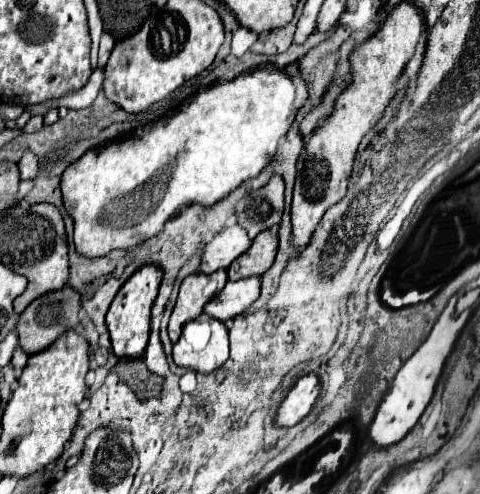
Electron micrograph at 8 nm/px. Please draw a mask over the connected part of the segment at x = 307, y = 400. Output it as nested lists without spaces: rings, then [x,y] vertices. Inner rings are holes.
[[[315,374],[301,376],[295,386],[289,390],[285,400],[279,404],[273,424],[277,428],[289,428],[301,422],[319,398],[319,378]]]

